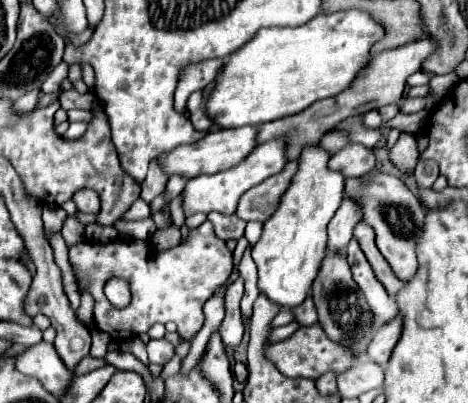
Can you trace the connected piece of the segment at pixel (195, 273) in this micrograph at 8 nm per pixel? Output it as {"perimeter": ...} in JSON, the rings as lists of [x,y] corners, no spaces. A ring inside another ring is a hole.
{"perimeter":[[[208,220],[198,228],[192,228],[178,246],[160,252],[146,240],[118,238],[108,244],[82,240],[80,244],[70,246],[68,254],[80,290],[90,292],[94,298],[96,328],[108,333],[116,342],[131,338],[132,334],[138,336],[147,333],[158,322],[174,322],[178,326],[178,334],[184,340],[194,338],[204,324],[204,302],[230,276],[226,242],[214,234],[214,228]],[[110,278],[124,278],[126,282],[130,282],[130,306],[112,308],[112,304],[104,296],[104,284]]]}

